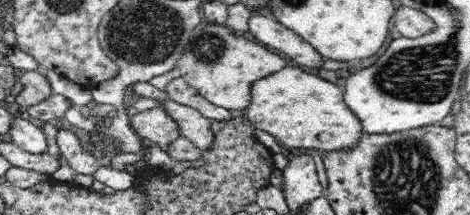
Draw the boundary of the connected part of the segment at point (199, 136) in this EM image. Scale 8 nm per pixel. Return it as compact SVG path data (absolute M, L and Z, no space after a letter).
M172 101L160 103L165 111L178 122L180 133L191 141L201 152L210 151L214 145L214 130L210 125L210 118L204 117L192 107L184 106Z

